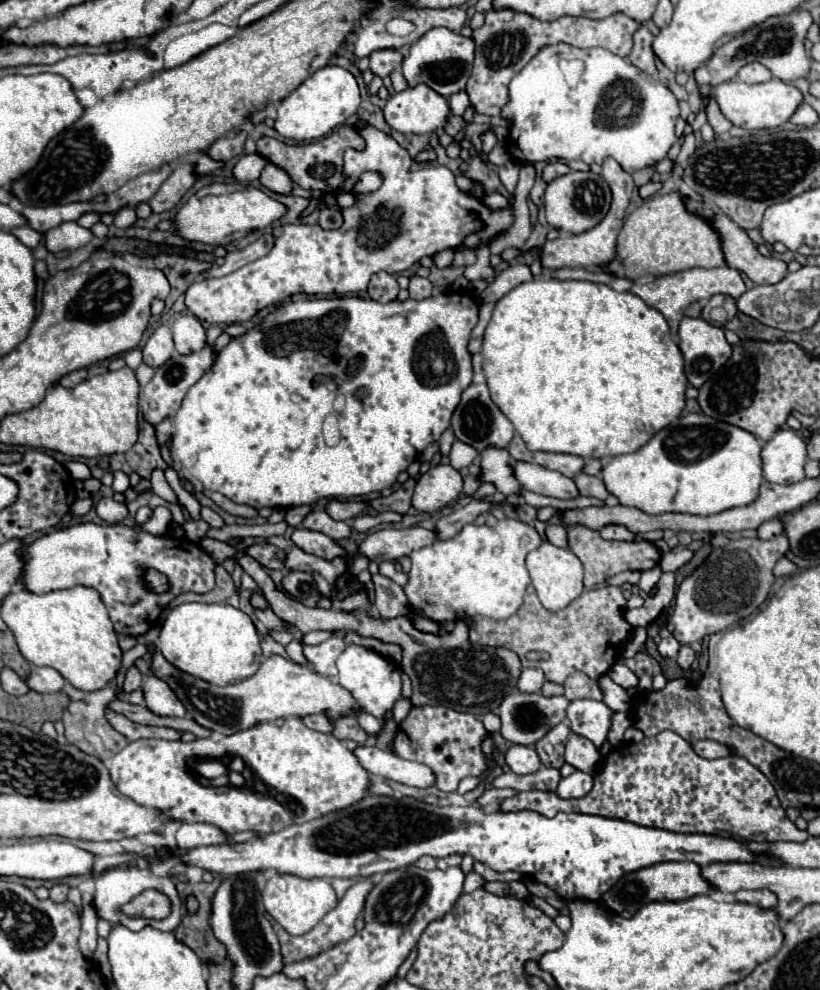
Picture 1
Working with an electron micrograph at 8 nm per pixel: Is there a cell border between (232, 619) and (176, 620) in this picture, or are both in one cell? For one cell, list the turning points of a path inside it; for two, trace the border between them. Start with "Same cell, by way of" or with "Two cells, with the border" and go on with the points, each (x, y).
Same cell, by way of (226, 617)

